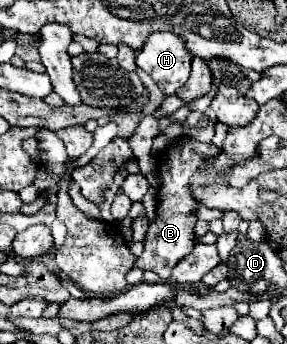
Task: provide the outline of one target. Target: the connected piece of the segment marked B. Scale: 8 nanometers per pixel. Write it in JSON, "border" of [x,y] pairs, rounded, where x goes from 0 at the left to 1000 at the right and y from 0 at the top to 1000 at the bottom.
{"border":[[[641,401],[620,413],[599,413],[578,436],[564,436],[551,448],[551,483],[544,483],[544,523],[551,523],[551,558],[544,558],[544,628],[523,645],[509,698],[502,698],[502,733],[495,744],[474,756],[467,779],[488,785],[530,785],[544,791],[564,814],[592,808],[592,785],[599,773],[634,756],[641,744],[662,738],[662,727],[676,721],[676,657],[683,657],[683,605],[690,605],[690,581],[669,570],[662,552],[662,517],[690,500],[711,494],[711,483],[725,477],[732,459],[760,453],[774,442],[774,430],[746,424],[746,419],[711,419],[690,413],[676,401]]]}

